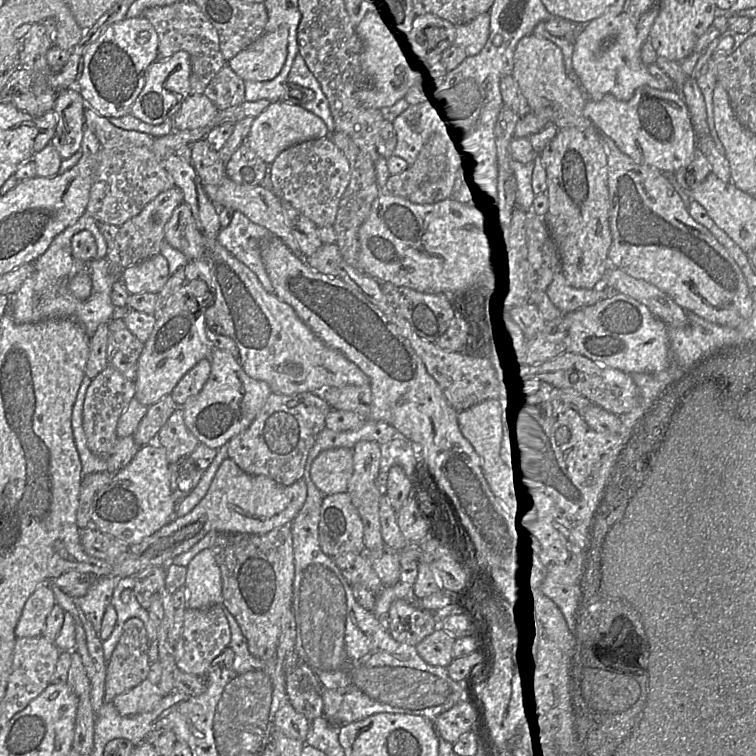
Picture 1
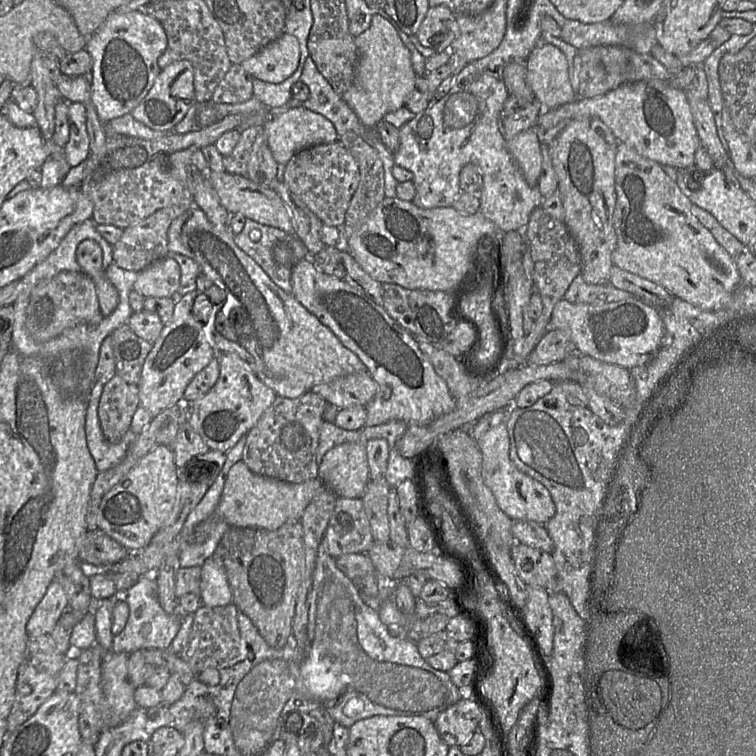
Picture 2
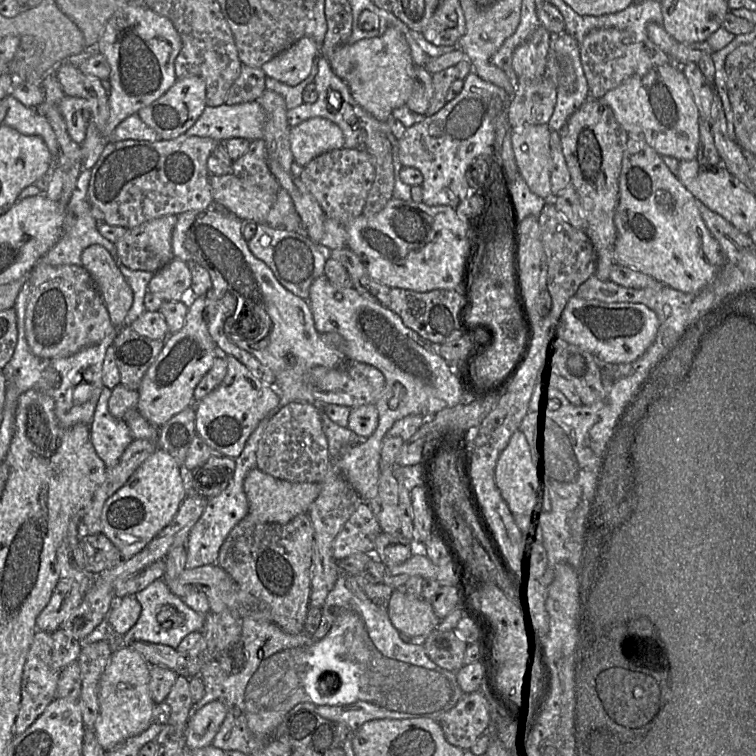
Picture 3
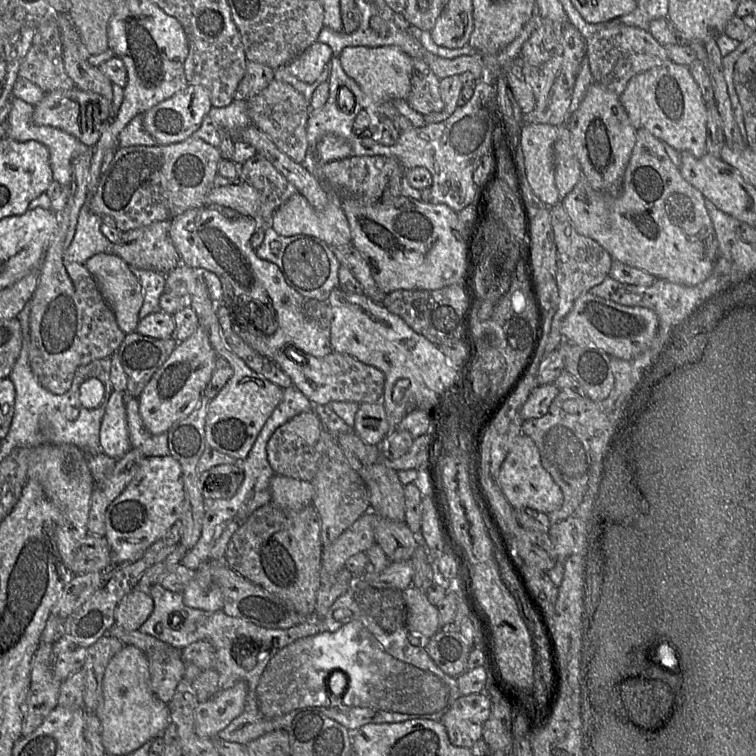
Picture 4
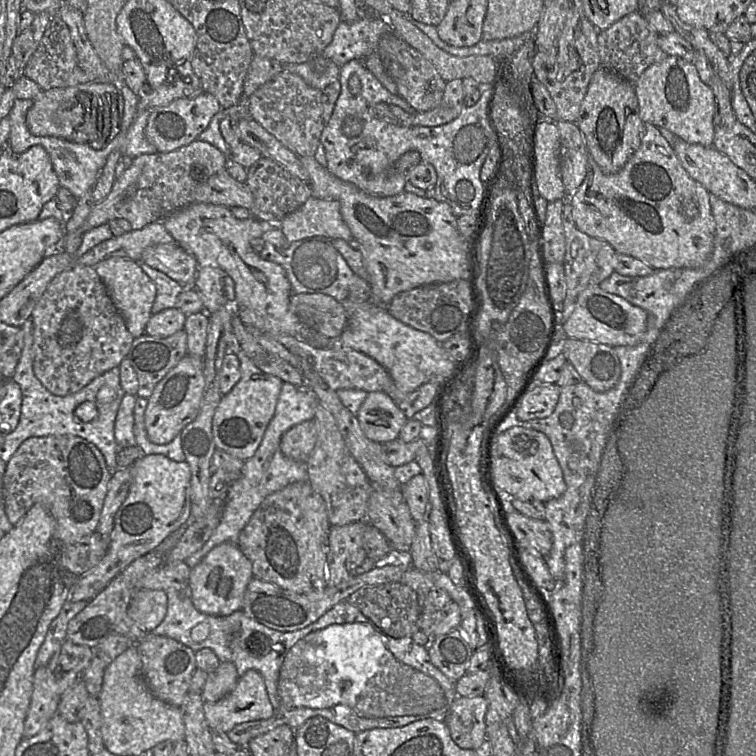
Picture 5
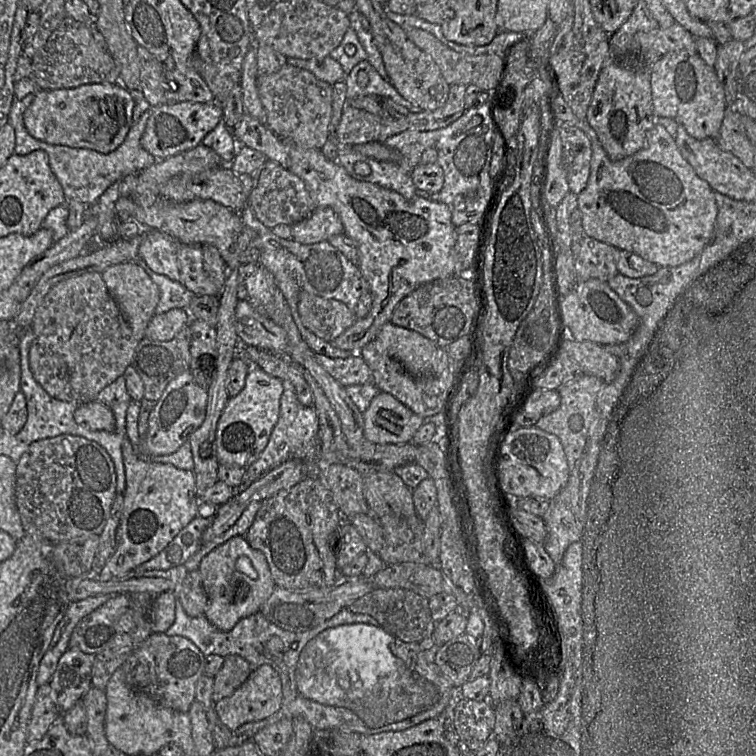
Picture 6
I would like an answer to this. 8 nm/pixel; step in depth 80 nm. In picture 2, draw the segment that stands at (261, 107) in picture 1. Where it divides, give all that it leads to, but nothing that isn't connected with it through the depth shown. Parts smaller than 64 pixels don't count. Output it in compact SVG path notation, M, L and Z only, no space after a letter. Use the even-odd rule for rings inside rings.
M229 115L197 131L186 134L173 131L153 140L133 137L107 140L101 151L90 154L86 160L80 186L93 203L95 225L107 224L125 229L159 209L172 205L192 206L189 173L196 169L191 165L192 156L202 148L214 145L223 133L238 129L246 117Z

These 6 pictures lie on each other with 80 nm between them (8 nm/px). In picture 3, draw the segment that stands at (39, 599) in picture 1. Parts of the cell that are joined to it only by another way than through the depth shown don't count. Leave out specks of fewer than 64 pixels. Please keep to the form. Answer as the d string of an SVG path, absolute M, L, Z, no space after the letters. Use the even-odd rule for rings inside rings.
M60 579L51 599L36 619L38 631L54 633L84 599L86 591L73 579Z

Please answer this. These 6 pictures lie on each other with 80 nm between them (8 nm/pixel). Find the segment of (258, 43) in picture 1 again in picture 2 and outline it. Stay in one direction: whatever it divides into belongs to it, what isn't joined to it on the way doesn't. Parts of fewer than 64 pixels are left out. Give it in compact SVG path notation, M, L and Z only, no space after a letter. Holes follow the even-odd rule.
M284 33L274 42L241 63L241 67L254 79L278 84L296 71L302 72L305 61L303 45L293 36Z

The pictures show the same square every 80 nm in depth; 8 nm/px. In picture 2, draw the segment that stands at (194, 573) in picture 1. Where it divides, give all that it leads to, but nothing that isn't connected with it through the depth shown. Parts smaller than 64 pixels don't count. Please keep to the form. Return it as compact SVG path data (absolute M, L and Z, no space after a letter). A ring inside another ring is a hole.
M213 556L202 564L201 570L202 604L210 607L233 604L233 593L221 560Z

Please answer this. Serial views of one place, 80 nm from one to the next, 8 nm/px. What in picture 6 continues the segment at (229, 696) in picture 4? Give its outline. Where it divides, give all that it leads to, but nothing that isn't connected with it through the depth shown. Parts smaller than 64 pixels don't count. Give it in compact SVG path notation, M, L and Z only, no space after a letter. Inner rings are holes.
M264 664L254 669L232 696L217 702L214 709L221 722L231 731L234 731L245 723L263 720L279 714L282 701L281 678L272 666Z

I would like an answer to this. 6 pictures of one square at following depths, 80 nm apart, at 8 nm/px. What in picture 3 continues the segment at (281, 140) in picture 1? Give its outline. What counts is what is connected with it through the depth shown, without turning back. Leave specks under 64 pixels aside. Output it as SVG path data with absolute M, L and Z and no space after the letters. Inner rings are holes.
M316 117L291 127L290 147L294 164L301 168L323 153L344 148L345 140L336 124Z

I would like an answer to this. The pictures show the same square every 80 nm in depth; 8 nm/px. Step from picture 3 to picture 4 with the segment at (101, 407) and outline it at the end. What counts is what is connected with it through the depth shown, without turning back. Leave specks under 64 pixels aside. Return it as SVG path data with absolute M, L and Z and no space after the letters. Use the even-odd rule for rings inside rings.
M112 386L100 428L102 452L117 461L132 448L124 393Z

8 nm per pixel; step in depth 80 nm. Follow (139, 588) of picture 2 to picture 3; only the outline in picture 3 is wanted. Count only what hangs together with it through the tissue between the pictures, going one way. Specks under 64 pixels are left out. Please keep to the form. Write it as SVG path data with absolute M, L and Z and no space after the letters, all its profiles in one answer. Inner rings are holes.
M163 579L152 582L135 593L135 597L141 604L141 614L136 624L121 636L122 646L130 646L135 641L145 641L177 648L188 634L200 632L204 625L205 615L187 606L181 597L172 593Z

